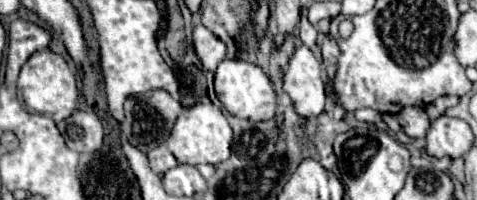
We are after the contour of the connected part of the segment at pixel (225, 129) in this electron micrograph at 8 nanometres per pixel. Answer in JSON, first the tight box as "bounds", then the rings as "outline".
{"bounds":[167,98,233,166],"outline":[[[205,98],[203,102],[187,108],[177,118],[171,130],[171,136],[167,140],[167,146],[181,164],[193,164],[193,166],[203,162],[219,164],[219,162],[225,162],[231,154],[231,138],[233,138],[233,132],[221,108],[217,108],[209,98]]]}

